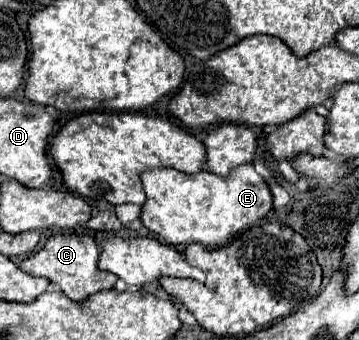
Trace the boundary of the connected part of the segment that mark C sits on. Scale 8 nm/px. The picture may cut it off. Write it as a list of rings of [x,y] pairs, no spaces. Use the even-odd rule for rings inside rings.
[[[55,235],[45,243],[45,247],[41,251],[37,251],[33,257],[25,259],[19,267],[25,273],[51,279],[55,285],[61,287],[61,291],[65,295],[69,295],[73,301],[81,303],[81,301],[87,301],[97,291],[113,289],[117,283],[117,275],[97,267],[99,255],[101,255],[101,249],[95,243],[95,239],[89,235],[81,235],[81,237],[79,235]]]

